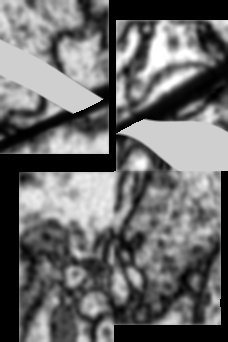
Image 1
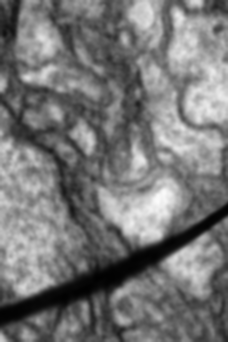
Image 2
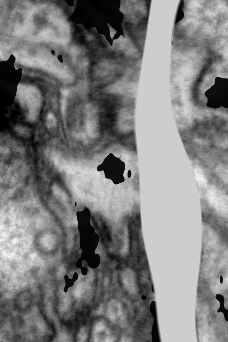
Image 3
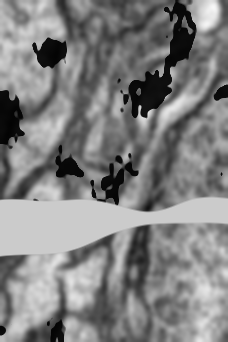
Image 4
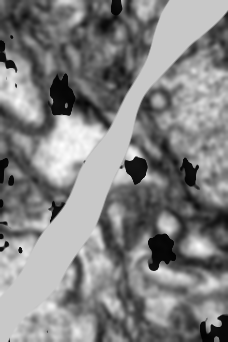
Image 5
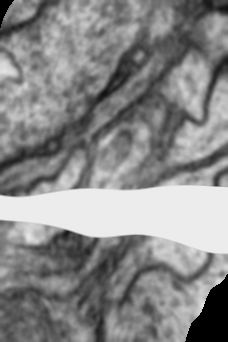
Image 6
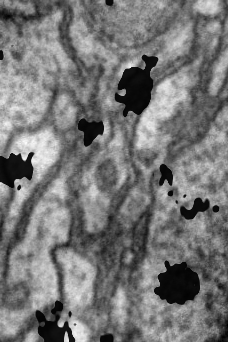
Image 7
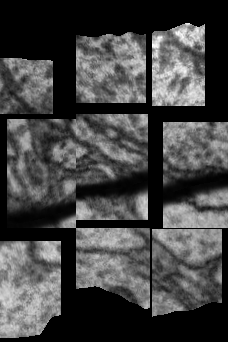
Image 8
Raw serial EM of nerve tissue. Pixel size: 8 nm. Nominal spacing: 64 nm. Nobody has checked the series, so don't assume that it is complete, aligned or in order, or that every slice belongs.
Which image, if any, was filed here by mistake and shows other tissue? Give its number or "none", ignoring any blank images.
none

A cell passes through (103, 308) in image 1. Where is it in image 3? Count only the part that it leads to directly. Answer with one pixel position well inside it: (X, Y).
(112, 310)

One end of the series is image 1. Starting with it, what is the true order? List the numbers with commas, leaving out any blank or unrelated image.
1, 3, 5, 2, 8, 4, 6, 7

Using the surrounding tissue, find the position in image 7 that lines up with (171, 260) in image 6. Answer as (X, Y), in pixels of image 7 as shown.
(34, 138)

